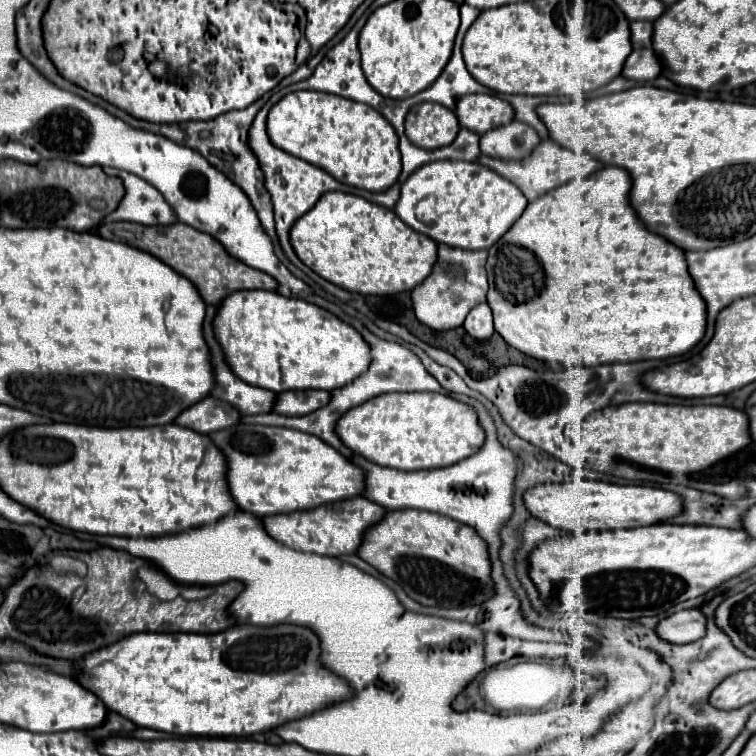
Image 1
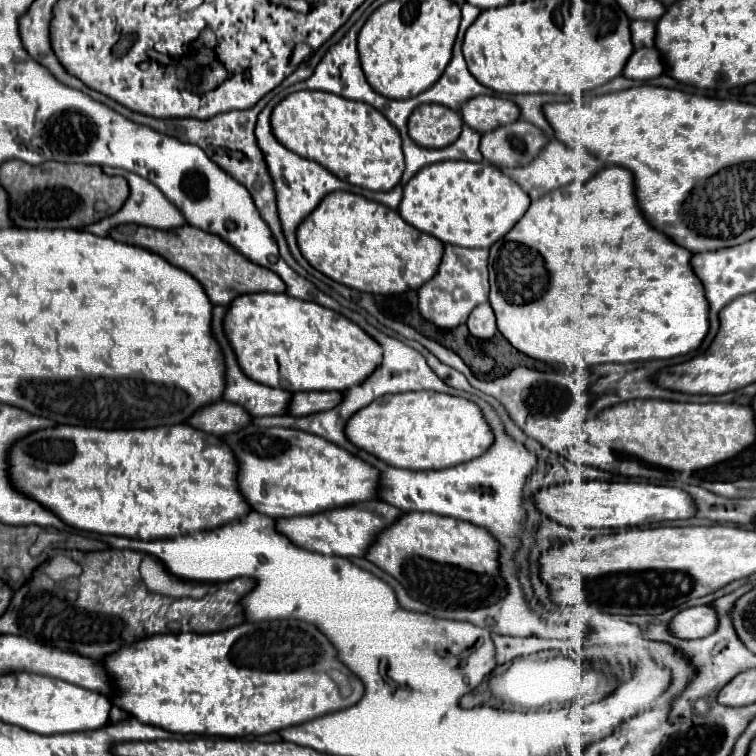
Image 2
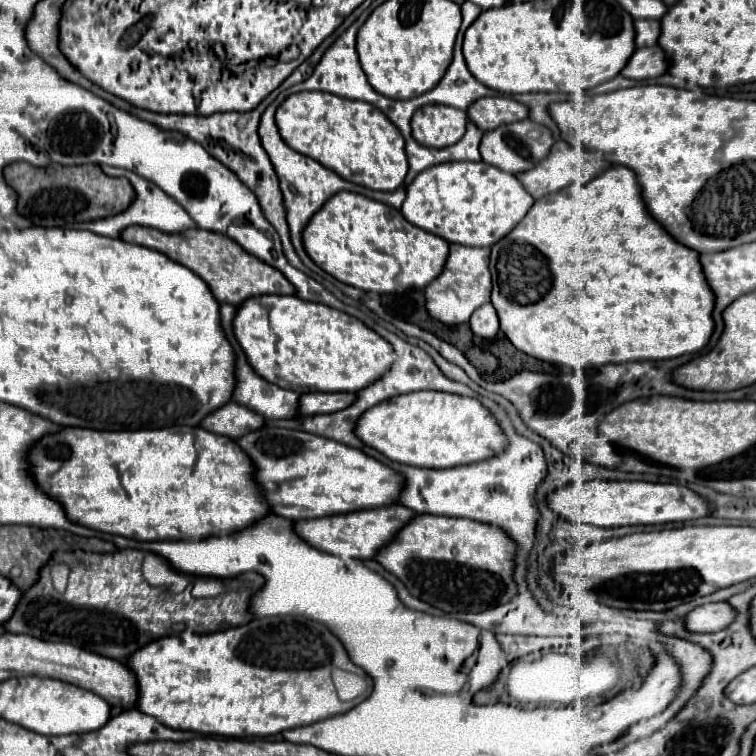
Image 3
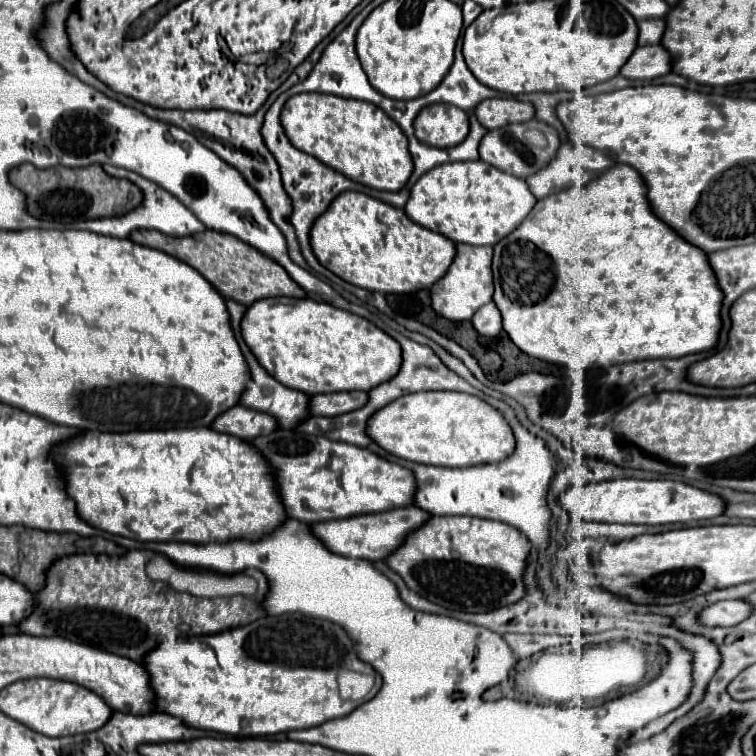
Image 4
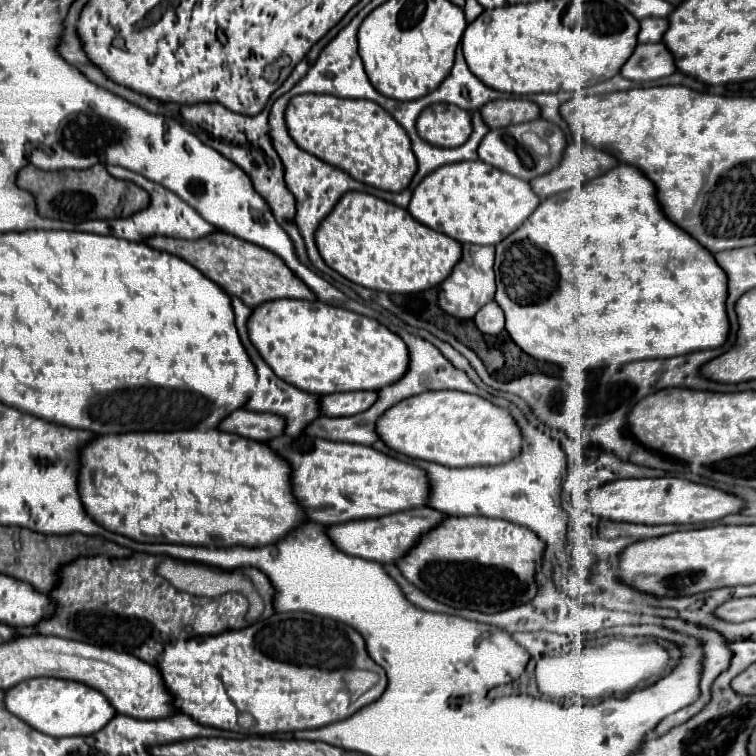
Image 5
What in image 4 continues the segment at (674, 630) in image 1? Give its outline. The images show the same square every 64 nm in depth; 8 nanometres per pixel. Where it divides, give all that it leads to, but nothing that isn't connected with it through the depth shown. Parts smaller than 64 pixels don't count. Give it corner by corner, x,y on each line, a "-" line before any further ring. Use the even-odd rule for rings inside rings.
724,600
710,604
700,612
700,624
704,626
736,626
746,616
750,616
750,604
742,600

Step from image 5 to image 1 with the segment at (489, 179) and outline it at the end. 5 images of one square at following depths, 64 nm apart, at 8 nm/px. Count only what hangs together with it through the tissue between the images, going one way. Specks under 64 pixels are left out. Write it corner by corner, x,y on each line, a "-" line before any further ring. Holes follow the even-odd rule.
440,160
440,162
424,164
416,172
412,172
412,176
408,176
408,180
400,188
400,198
394,206
394,212
406,226
432,238
436,244
448,244
462,250
488,250
522,216
526,204
528,200
524,198
524,194
494,170
478,162
450,164
448,160

